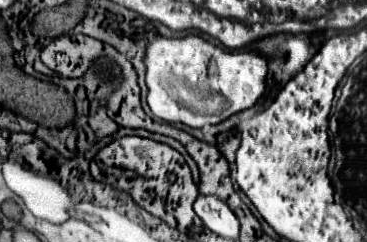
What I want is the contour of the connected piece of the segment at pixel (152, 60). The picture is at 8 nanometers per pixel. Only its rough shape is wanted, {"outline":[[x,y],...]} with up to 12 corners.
{"outline":[[199,34],[155,37],[147,103],[217,125],[265,93],[269,59]]}

